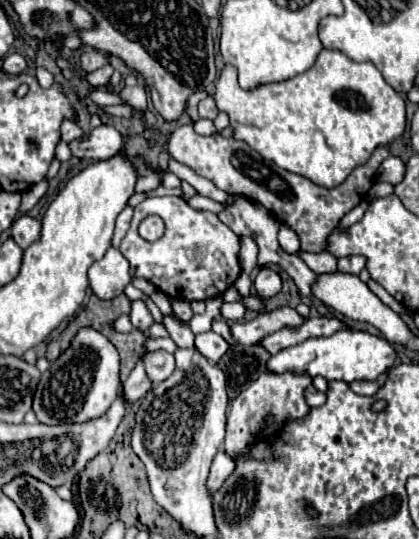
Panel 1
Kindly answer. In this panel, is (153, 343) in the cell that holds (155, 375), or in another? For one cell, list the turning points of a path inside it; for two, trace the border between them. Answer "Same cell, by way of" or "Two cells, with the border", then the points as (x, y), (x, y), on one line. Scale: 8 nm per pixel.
Two cells, with the border (149, 351), (165, 350), (166, 352), (172, 353), (173, 355)

